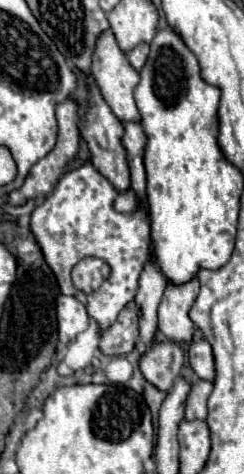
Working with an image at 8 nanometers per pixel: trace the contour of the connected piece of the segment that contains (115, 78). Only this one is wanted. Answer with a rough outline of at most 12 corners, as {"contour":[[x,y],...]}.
{"contour":[[109,30],[91,72],[113,114],[139,122],[139,72]]}

